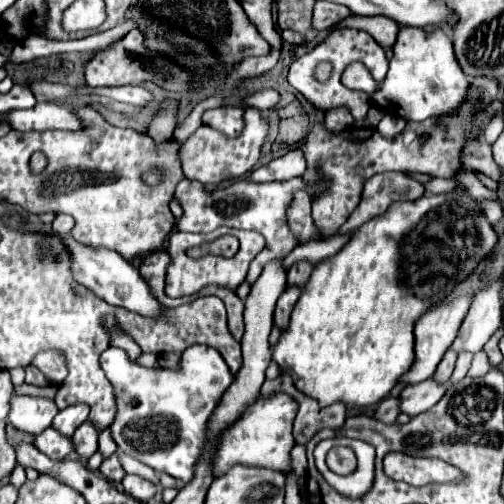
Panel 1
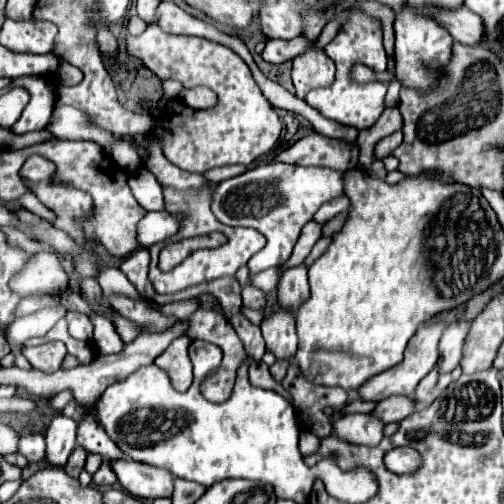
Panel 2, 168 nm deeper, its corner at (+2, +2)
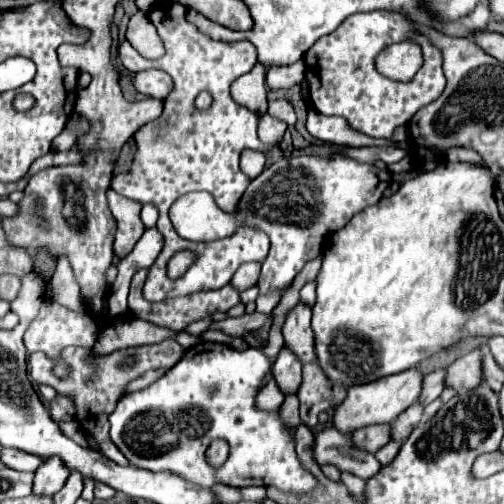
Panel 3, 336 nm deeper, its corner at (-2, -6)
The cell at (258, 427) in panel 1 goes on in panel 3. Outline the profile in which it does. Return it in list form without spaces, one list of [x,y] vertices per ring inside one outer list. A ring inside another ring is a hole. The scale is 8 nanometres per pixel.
[[[200,342],[186,350],[182,360],[166,372],[160,380],[156,380],[146,390],[124,394],[110,414],[110,436],[112,442],[120,448],[120,452],[134,464],[136,468],[146,468],[152,472],[168,470],[184,476],[186,480],[200,486],[228,484],[236,488],[244,486],[276,486],[282,492],[310,492],[316,486],[316,480],[310,472],[306,472],[294,452],[294,430],[284,426],[278,418],[278,412],[262,412],[254,406],[256,390],[270,370],[270,362],[264,352],[248,348],[238,352],[226,344]],[[224,438],[230,444],[230,456],[226,464],[218,470],[206,464],[204,452],[212,440]]]

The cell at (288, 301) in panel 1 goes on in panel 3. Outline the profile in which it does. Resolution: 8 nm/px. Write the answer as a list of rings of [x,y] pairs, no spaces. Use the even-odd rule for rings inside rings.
[[[282,348],[276,364],[272,366],[272,374],[274,374],[276,386],[284,396],[298,392],[302,382],[302,364],[288,348]]]

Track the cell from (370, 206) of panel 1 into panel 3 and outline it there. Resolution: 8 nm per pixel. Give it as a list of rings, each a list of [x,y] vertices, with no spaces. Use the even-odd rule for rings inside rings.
[[[308,282],[308,284],[300,290],[300,296],[302,296],[300,300],[312,308],[312,304],[314,304],[314,300],[316,300],[316,282]]]

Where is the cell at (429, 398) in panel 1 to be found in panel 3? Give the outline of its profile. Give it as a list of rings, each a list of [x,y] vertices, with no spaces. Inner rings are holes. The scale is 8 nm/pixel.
[[[390,424],[366,426],[366,428],[360,428],[352,434],[352,444],[356,448],[366,450],[366,452],[376,452],[388,442],[390,442]]]

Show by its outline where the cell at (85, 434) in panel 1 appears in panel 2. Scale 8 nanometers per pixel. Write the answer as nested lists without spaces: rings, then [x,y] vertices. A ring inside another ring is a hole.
[[[76,446],[74,448],[74,452],[70,454],[70,458],[68,458],[68,462],[66,462],[66,472],[70,474],[70,476],[78,476],[80,472],[82,472],[82,468],[84,468],[84,462],[86,462],[86,450],[82,448],[82,446]]]

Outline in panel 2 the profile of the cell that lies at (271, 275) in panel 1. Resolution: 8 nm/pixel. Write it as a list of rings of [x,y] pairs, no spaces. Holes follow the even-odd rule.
[[[252,284],[244,286],[242,288],[242,300],[244,300],[244,308],[250,308],[250,310],[264,310],[266,304],[268,304],[268,296],[266,292],[262,292],[260,288],[254,288]]]

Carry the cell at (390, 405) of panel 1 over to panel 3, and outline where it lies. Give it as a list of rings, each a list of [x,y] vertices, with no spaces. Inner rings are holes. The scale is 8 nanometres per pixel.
[[[326,428],[316,434],[314,440],[314,460],[318,466],[334,464],[342,472],[354,474],[362,480],[370,480],[382,468],[380,462],[350,444],[350,434],[340,434],[336,428]]]

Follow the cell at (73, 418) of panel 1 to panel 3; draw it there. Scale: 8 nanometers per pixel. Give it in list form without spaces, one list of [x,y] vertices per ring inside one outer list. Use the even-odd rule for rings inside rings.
[[[56,456],[54,458],[48,458],[36,470],[32,494],[34,496],[54,496],[64,486],[64,482],[66,482],[68,476],[70,476],[70,472],[62,464],[60,458],[56,458]]]

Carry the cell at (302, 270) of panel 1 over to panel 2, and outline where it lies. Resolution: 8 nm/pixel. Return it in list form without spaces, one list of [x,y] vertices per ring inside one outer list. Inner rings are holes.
[[[304,264],[282,272],[278,282],[278,302],[284,308],[296,312],[296,308],[308,298],[308,268]]]

